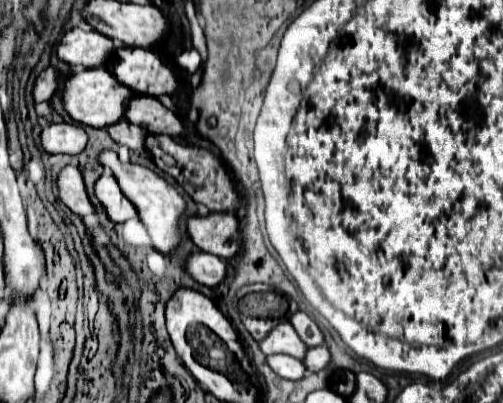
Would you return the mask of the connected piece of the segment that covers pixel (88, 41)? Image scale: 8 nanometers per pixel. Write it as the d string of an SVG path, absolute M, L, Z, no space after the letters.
M72 29L58 43L56 55L72 67L96 69L106 67L106 63L114 57L114 51L116 47L110 37L96 31L86 33L82 29Z

